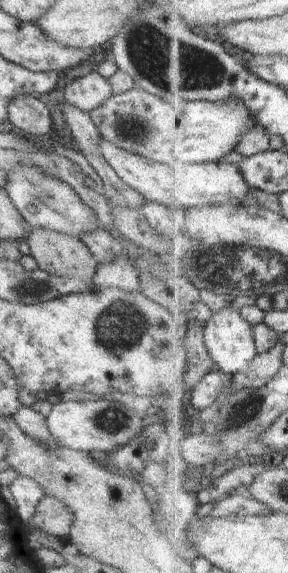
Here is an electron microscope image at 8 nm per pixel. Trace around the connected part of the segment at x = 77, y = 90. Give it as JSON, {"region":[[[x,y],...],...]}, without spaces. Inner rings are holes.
{"region":[[[97,72],[70,82],[64,92],[67,103],[88,114],[112,96],[111,85]]]}

